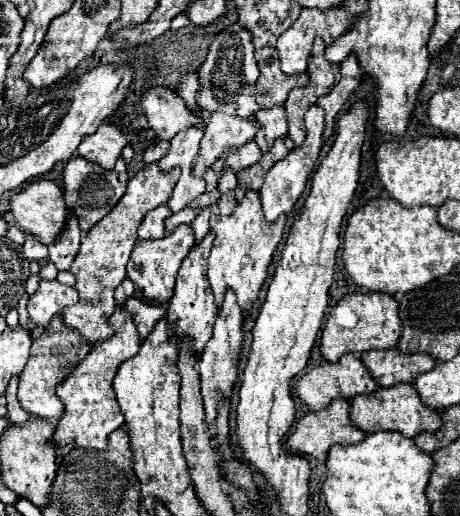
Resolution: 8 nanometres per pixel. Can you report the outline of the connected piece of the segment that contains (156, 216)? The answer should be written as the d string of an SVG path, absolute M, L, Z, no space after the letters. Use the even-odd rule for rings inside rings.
M160 205L152 211L148 211L148 215L142 219L140 227L138 227L138 237L140 239L160 239L166 235L164 229L164 219L170 215L168 205Z

